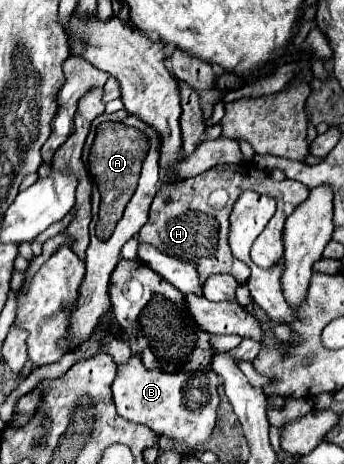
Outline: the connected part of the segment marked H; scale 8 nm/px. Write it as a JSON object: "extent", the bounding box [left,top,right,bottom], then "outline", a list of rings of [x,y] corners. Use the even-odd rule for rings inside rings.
{"extent":[139,164,309,284],"outline":[[[231,164],[231,166],[215,166],[207,172],[179,180],[173,184],[163,184],[151,204],[151,214],[147,224],[139,230],[139,242],[151,244],[167,256],[185,260],[193,264],[199,272],[199,280],[205,282],[211,274],[231,274],[241,284],[249,280],[250,269],[237,258],[233,258],[229,242],[227,242],[227,216],[237,200],[237,194],[243,190],[257,190],[269,194],[277,200],[277,212],[271,218],[265,232],[253,244],[253,262],[261,268],[271,268],[283,258],[283,224],[285,218],[295,210],[299,202],[303,202],[309,194],[309,188],[295,182],[283,180],[275,182],[265,170],[255,168],[253,164]],[[171,198],[167,204],[165,200]]]}

